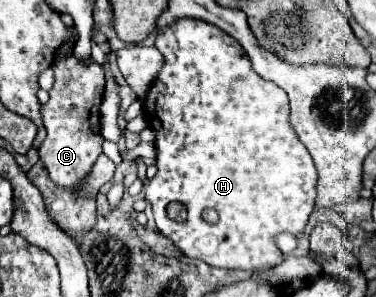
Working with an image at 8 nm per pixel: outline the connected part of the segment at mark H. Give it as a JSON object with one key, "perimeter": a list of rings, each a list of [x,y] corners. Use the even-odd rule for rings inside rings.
{"perimeter":[[[181,18],[175,20],[173,24],[169,24],[167,28],[157,32],[157,40],[155,40],[155,48],[163,54],[165,62],[161,66],[161,70],[157,72],[145,100],[143,100],[143,114],[147,124],[151,124],[151,128],[155,130],[155,148],[157,148],[157,174],[153,180],[149,180],[143,188],[145,192],[145,200],[151,204],[153,208],[153,216],[155,216],[155,224],[157,230],[171,238],[173,244],[177,244],[177,248],[189,256],[189,258],[199,258],[211,266],[217,268],[239,268],[239,270],[255,270],[255,268],[271,268],[283,262],[283,252],[275,246],[273,238],[279,232],[291,232],[291,234],[301,234],[305,230],[305,224],[309,220],[309,214],[313,210],[313,196],[315,196],[315,184],[317,184],[317,172],[313,168],[313,162],[309,160],[309,152],[305,152],[305,146],[301,142],[297,142],[297,136],[293,136],[293,130],[289,128],[289,100],[285,96],[285,92],[273,84],[263,80],[261,76],[257,76],[255,72],[251,72],[251,64],[249,58],[245,56],[245,50],[241,48],[241,44],[231,38],[227,32],[223,32],[221,28],[213,26],[213,24],[205,24],[205,20],[195,20],[195,18]],[[169,202],[181,202],[187,208],[187,222],[175,222],[167,216],[167,204]],[[205,208],[213,208],[219,214],[219,222],[217,224],[207,224],[201,218],[201,212]]]}

